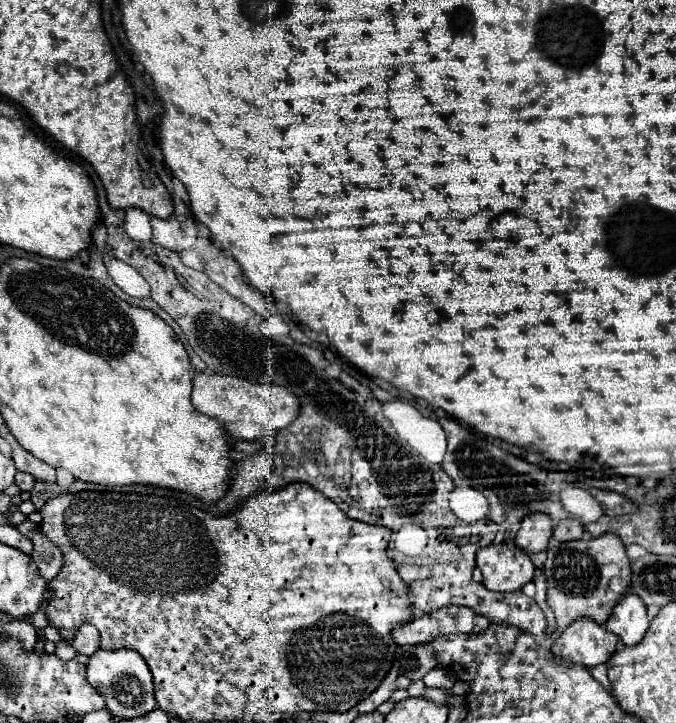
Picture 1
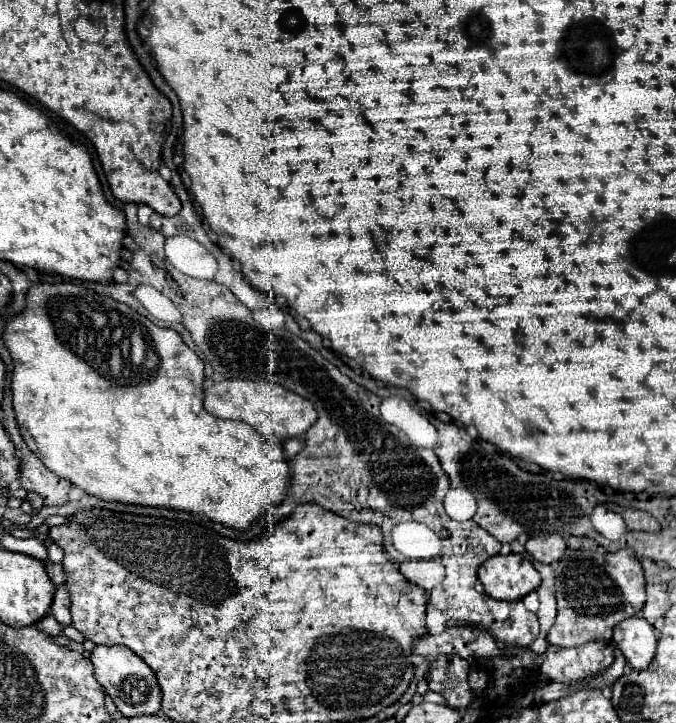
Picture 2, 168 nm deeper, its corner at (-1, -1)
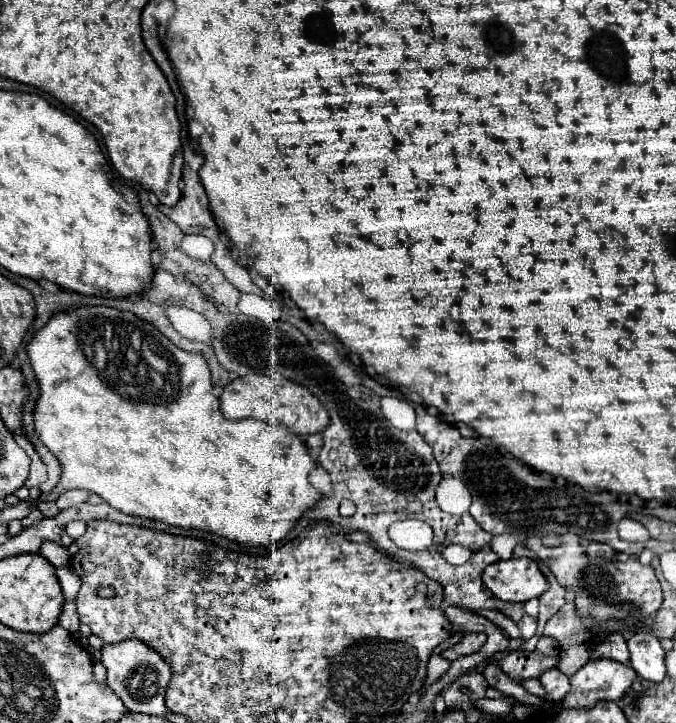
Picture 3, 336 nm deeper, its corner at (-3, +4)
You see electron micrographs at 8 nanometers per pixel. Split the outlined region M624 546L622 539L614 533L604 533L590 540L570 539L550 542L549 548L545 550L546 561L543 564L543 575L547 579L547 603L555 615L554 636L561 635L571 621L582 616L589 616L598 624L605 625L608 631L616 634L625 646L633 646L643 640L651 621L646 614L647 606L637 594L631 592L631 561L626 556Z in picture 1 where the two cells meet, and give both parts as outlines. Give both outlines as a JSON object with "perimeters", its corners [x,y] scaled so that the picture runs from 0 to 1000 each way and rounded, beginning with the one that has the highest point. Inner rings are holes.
{"perimeters":[[[[893,737],[885,743],[876,743],[873,747],[843,746],[814,750],[812,758],[806,761],[808,776],[803,780],[803,795],[809,801],[809,834],[821,851],[820,880],[830,878],[845,859],[861,852],[871,852],[885,863],[895,864],[911,831],[933,817],[933,776],[926,769],[923,755],[920,746],[908,737]]],[[[929,817],[917,830],[907,837],[895,867],[899,873],[911,877],[925,893],[936,893],[948,888],[953,876],[959,871],[957,838],[942,822]]]]}

